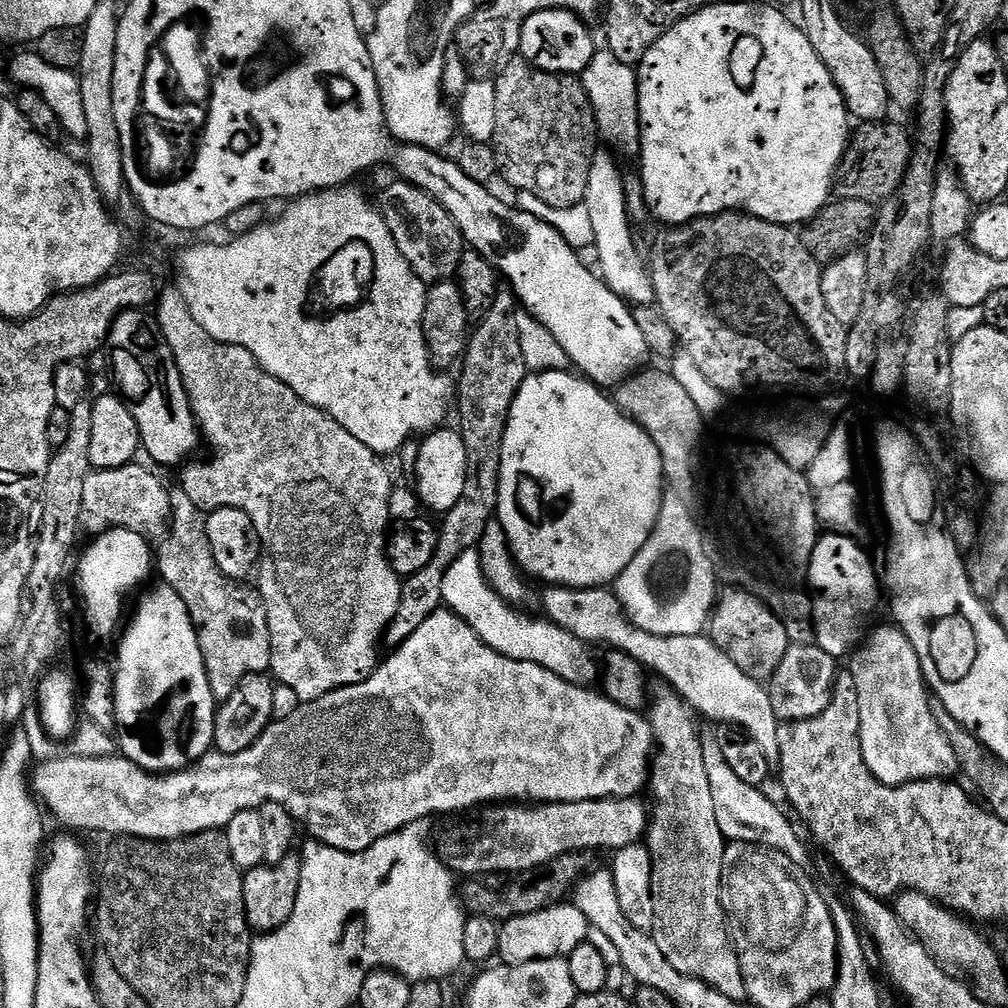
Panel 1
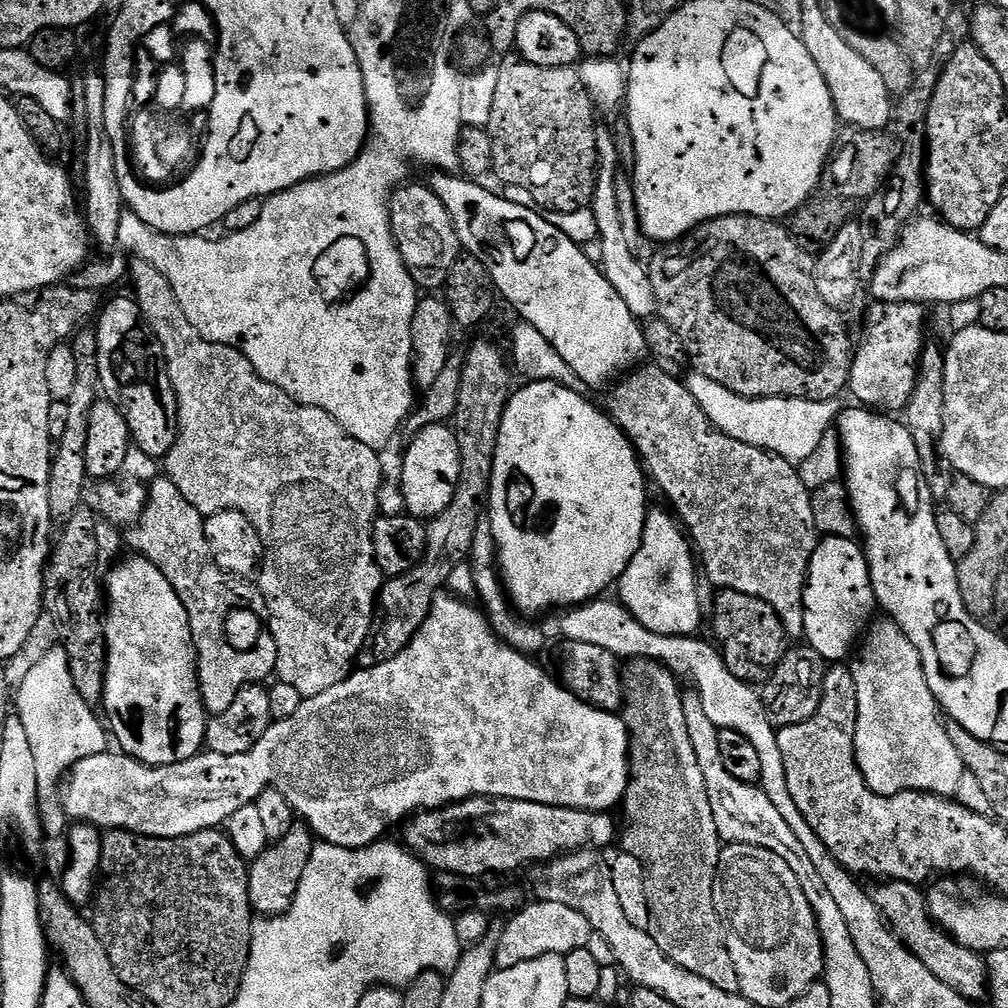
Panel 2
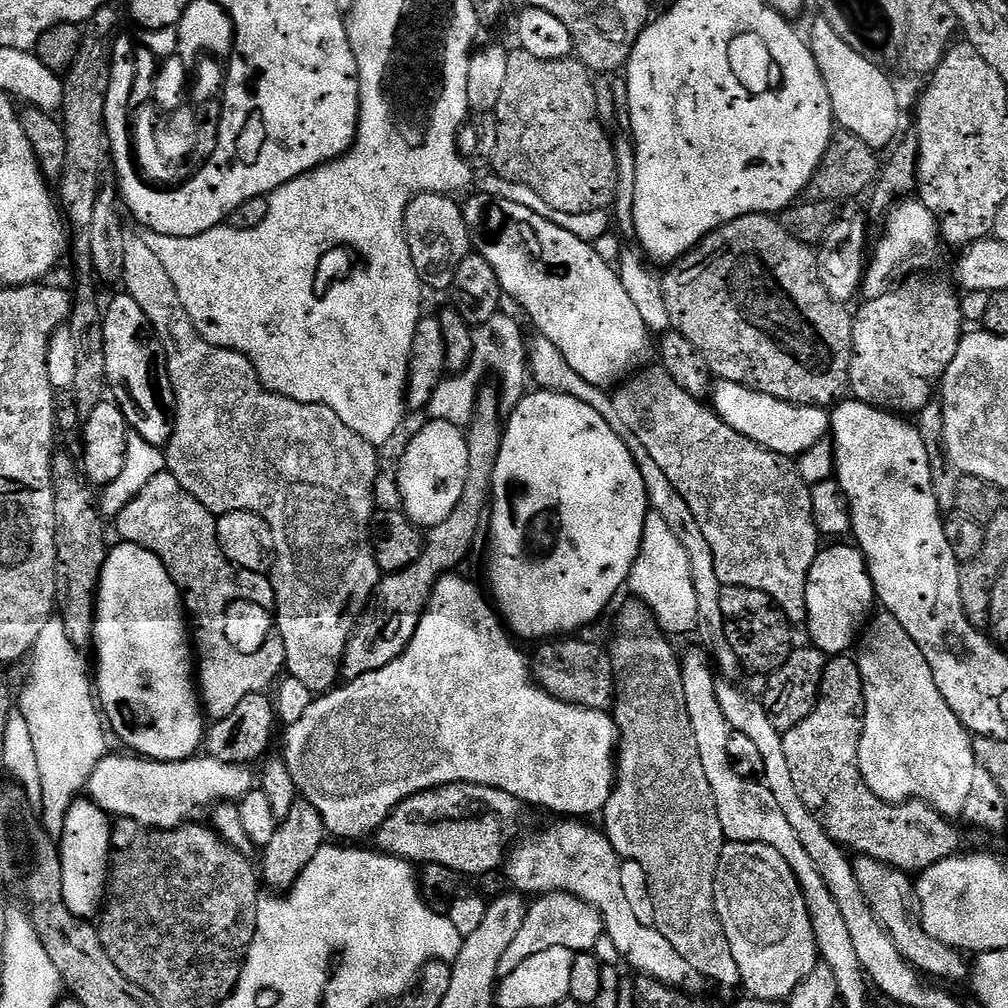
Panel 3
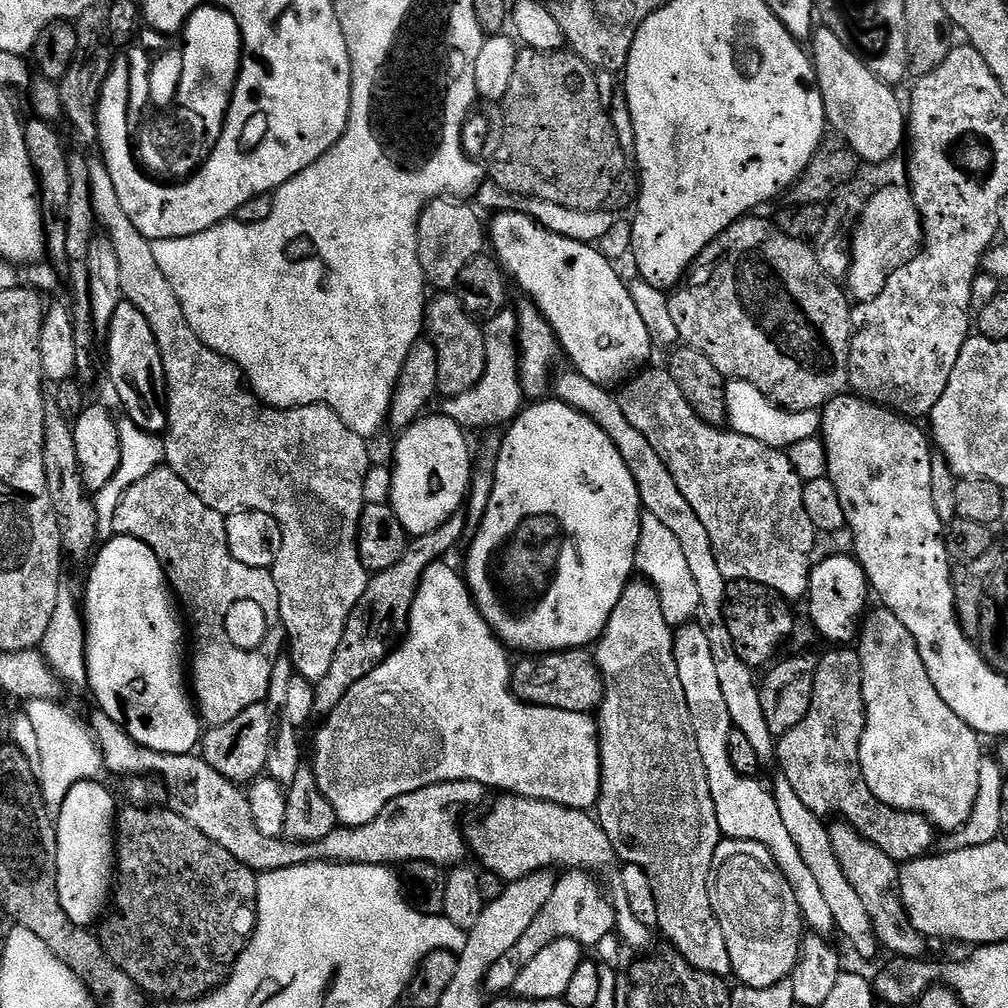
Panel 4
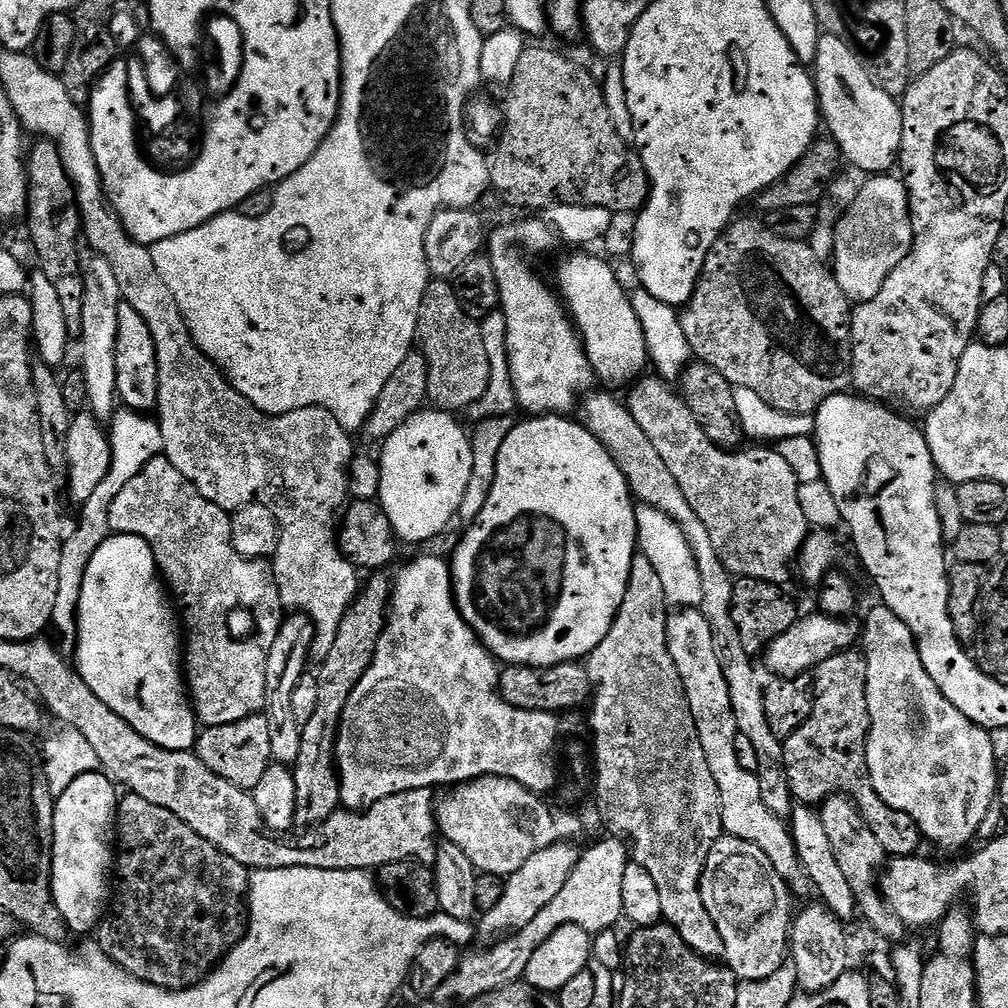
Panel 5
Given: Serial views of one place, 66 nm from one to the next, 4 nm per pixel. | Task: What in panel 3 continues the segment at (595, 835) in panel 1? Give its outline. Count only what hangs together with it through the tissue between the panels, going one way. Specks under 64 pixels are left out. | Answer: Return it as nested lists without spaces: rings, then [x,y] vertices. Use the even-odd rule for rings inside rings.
[[[444,784],[441,788],[431,788],[429,792],[419,792],[403,800],[374,833],[375,847],[416,866],[437,864],[450,866],[450,870],[459,872],[464,878],[484,876],[505,863],[510,845],[517,839],[516,823],[520,820],[520,811],[520,800],[506,794],[506,790],[481,784]]]

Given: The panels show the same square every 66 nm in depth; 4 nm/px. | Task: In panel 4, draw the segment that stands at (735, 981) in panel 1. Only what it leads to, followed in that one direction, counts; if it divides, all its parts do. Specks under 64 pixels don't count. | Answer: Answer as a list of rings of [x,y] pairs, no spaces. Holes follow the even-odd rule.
[[[633,578],[622,590],[622,598],[618,598],[618,606],[614,606],[614,614],[610,614],[608,625],[604,628],[600,639],[594,645],[596,665],[604,679],[604,697],[598,709],[598,727],[600,730],[600,797],[594,809],[602,830],[606,830],[606,838],[614,846],[617,857],[624,864],[638,866],[650,878],[650,886],[654,886],[654,902],[658,902],[658,922],[656,928],[669,940],[671,947],[679,952],[690,966],[703,972],[725,978],[732,976],[730,950],[726,950],[726,938],[722,934],[722,926],[718,926],[718,918],[710,906],[710,870],[714,862],[714,850],[718,850],[722,839],[718,826],[718,814],[714,810],[714,798],[710,794],[710,782],[706,778],[706,766],[702,766],[702,753],[698,750],[698,738],[694,734],[694,722],[690,718],[690,706],[686,706],[686,690],[682,690],[682,678],[678,678],[678,662],[674,658],[674,628],[666,622],[666,614],[662,614],[662,602],[658,598],[658,590],[643,578]]]

